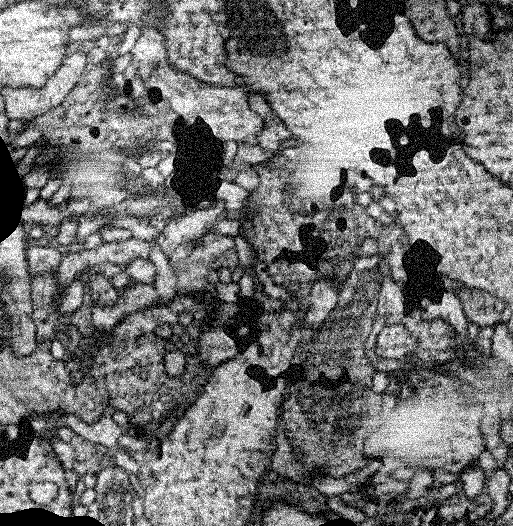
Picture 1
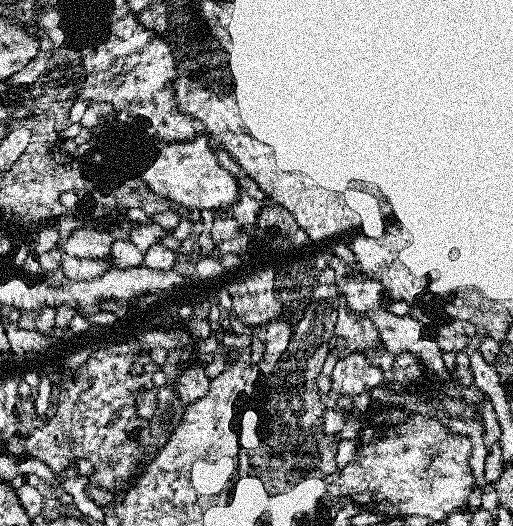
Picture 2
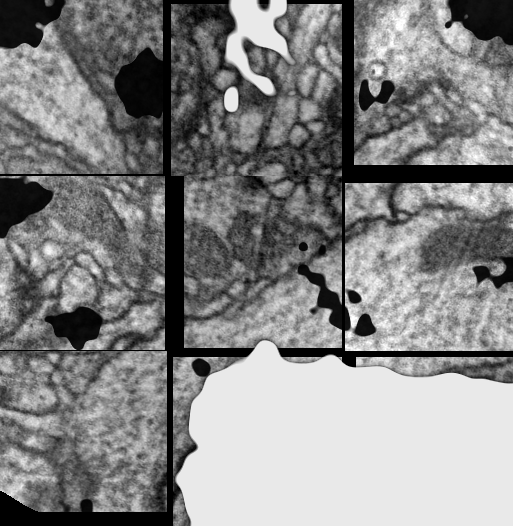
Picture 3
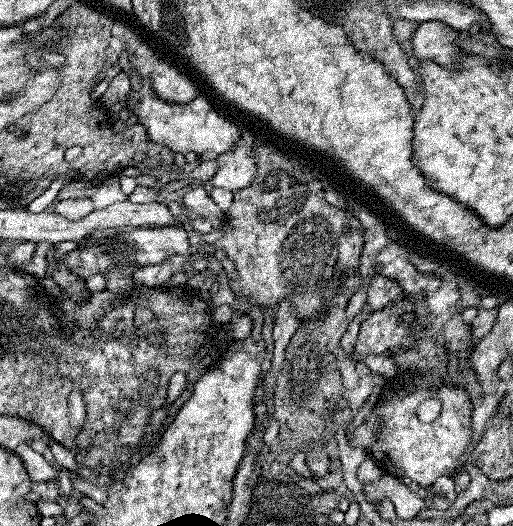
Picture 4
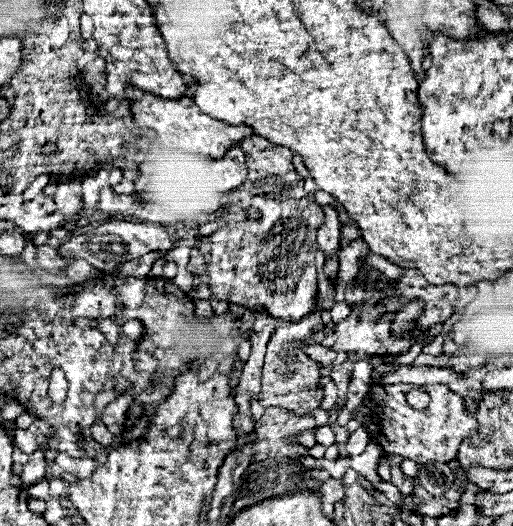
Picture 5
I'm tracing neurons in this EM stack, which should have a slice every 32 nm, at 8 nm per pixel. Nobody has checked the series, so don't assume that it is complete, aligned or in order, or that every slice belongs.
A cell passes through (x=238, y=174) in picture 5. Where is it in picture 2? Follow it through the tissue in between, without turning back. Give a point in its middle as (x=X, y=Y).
(x=250, y=196)

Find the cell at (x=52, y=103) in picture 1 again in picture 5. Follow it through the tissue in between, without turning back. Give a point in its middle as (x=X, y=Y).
(x=2, y=60)

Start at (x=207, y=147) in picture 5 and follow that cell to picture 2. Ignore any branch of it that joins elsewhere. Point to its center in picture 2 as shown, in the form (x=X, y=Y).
(x=187, y=173)

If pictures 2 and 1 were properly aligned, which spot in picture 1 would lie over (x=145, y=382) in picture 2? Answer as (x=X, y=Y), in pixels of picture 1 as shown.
(x=172, y=342)

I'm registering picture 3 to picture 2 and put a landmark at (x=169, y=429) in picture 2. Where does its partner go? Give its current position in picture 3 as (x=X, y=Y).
(x=93, y=77)

